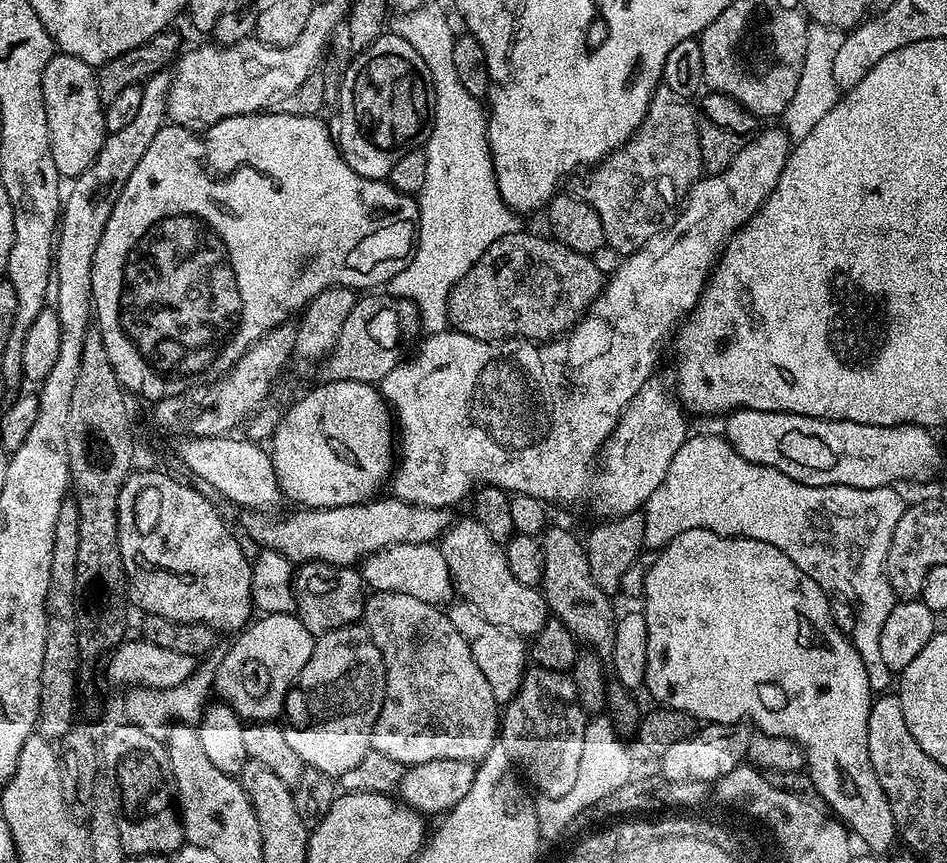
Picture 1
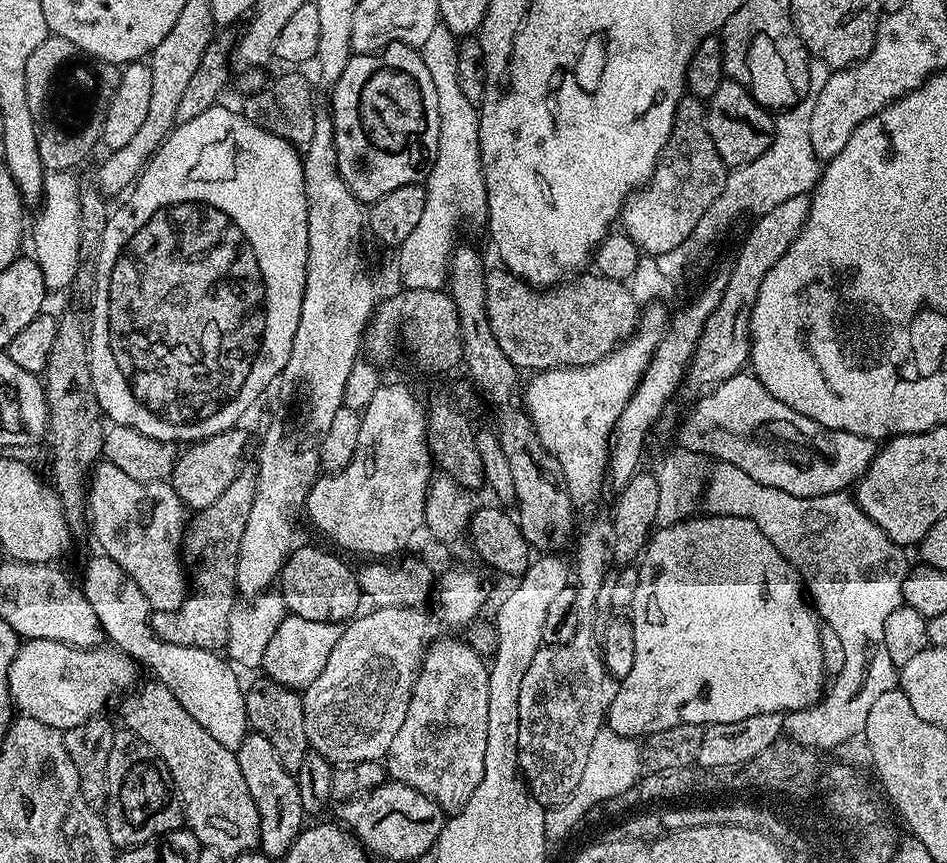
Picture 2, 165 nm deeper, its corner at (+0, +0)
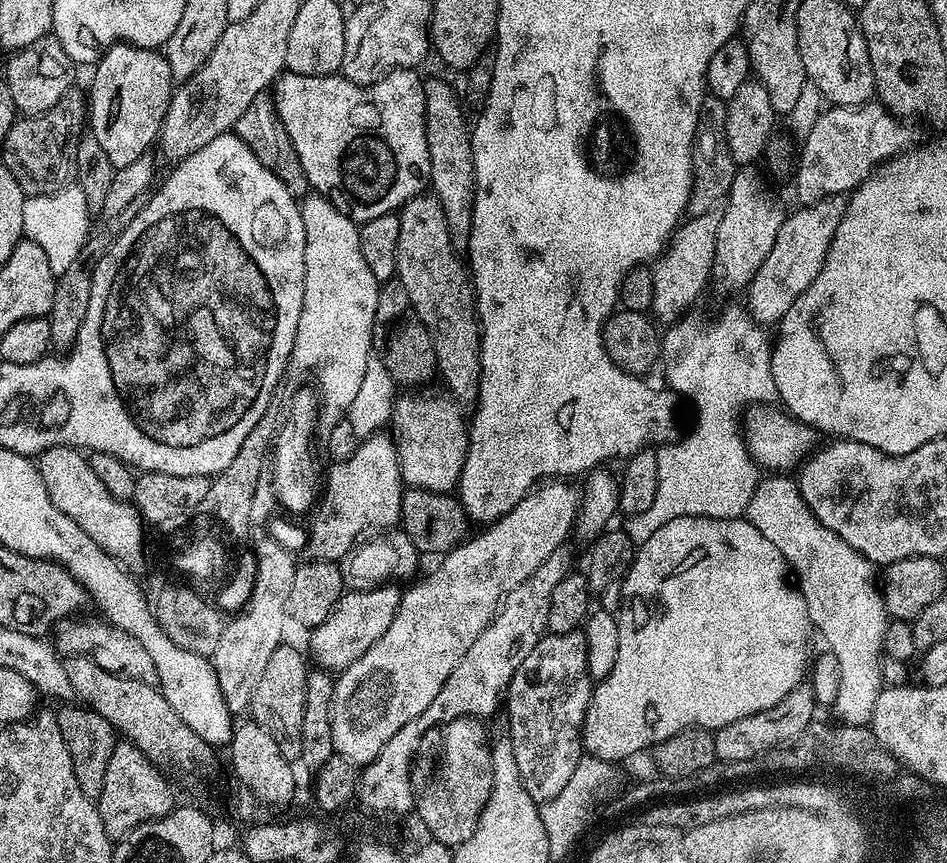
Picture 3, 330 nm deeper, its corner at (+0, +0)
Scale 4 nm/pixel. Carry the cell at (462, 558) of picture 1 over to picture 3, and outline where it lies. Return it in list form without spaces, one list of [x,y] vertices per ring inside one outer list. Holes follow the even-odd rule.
[[[432,386],[419,389],[420,396],[397,395],[392,403],[392,418],[390,435],[396,443],[396,453],[400,463],[400,478],[410,488],[425,488],[428,492],[451,493],[459,485],[462,466],[466,462],[470,428],[463,416],[461,405],[452,399],[451,395],[436,396]]]

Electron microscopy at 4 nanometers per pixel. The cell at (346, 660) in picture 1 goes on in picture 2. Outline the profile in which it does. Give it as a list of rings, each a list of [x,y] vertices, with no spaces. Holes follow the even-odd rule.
[[[452,568],[441,580],[439,577],[438,596],[440,592],[440,605],[437,606],[436,612],[424,612],[428,610],[425,610],[423,607],[373,607],[371,609],[372,612],[366,613],[367,611],[365,611],[363,614],[357,615],[355,618],[347,621],[346,627],[341,631],[338,646],[334,646],[334,650],[330,650],[330,658],[326,658],[326,666],[322,666],[322,674],[318,674],[318,678],[314,678],[314,682],[310,682],[310,686],[303,689],[302,692],[304,697],[304,713],[306,714],[306,738],[308,739],[309,749],[322,754],[322,758],[326,758],[334,766],[349,764],[350,762],[366,762],[367,760],[383,761],[390,750],[390,742],[394,742],[394,738],[397,736],[403,720],[406,719],[406,710],[410,706],[410,694],[414,690],[414,682],[416,681],[416,675],[420,672],[420,664],[424,660],[424,655],[428,652],[428,645],[441,635],[440,624],[444,628],[467,629],[468,625],[473,623],[481,615],[480,607],[484,604],[483,588],[484,584],[480,581],[478,573],[471,572],[468,568]]]

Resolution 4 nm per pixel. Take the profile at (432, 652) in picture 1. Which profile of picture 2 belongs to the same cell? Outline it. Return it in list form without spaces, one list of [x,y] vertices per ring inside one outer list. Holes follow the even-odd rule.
[[[437,638],[428,645],[428,652],[424,655],[424,660],[420,664],[420,672],[416,675],[414,690],[410,694],[410,706],[406,710],[406,719],[403,720],[401,728],[398,730],[394,742],[390,742],[390,750],[386,757],[386,772],[393,780],[406,786],[414,786],[422,794],[426,794],[438,806],[444,809],[445,813],[455,814],[460,811],[466,802],[470,802],[470,794],[478,790],[478,782],[482,782],[482,770],[486,766],[486,725],[488,724],[488,699],[490,699],[490,686],[488,685],[488,664],[485,657],[479,656],[463,639],[444,640]]]

